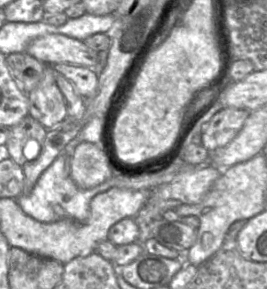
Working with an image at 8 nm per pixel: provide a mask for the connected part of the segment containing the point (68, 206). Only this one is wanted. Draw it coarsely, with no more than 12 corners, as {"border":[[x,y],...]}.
{"border":[[61,153],[16,200],[33,219],[85,221],[112,177],[78,188]]}

